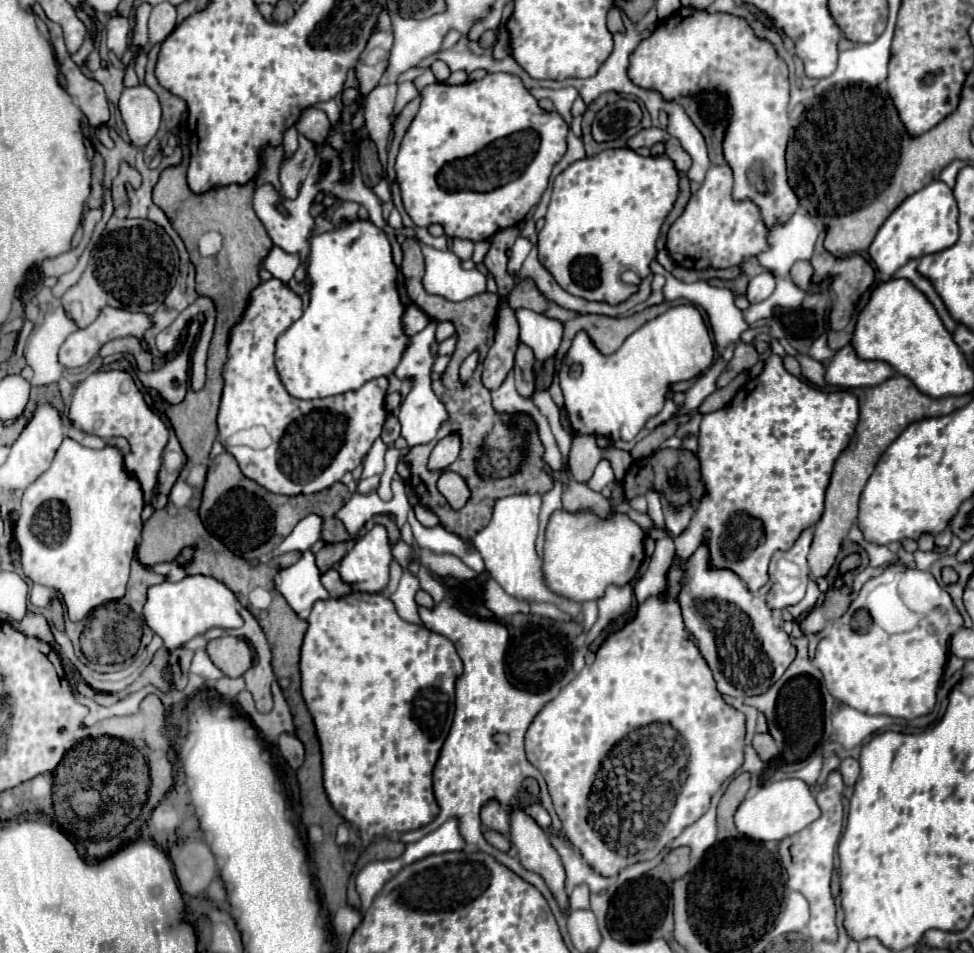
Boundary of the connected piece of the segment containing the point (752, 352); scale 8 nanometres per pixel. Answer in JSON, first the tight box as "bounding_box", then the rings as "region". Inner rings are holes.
{"bounding_box":[727,342,759,374],"region":[[[741,342],[741,344],[735,348],[735,354],[733,354],[733,358],[729,360],[727,368],[729,368],[731,372],[739,374],[741,370],[749,370],[751,366],[755,366],[757,360],[759,360],[759,354],[757,354],[755,346]]]}

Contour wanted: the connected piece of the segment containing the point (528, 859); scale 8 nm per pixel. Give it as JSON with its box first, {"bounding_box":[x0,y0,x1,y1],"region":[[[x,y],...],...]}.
{"bounding_box":[511,810,569,914],"region":[[[523,810],[511,812],[511,844],[517,848],[517,856],[519,856],[519,862],[523,864],[523,868],[543,876],[545,884],[551,888],[551,894],[555,896],[555,900],[559,900],[559,908],[563,908],[563,912],[569,914],[569,898],[565,894],[565,870],[559,860],[559,854],[549,844],[543,828],[539,828],[539,824],[535,824],[535,820],[531,816],[527,816]]]}

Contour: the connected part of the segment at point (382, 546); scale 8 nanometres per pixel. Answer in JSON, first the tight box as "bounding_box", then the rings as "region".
{"bounding_box":[339,524,391,592],"region":[[[375,524],[365,536],[355,540],[355,546],[339,564],[339,574],[357,592],[381,592],[389,582],[391,560],[387,530]]]}

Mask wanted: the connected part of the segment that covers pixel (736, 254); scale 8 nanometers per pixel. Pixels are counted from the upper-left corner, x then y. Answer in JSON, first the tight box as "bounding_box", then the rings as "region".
{"bounding_box":[667,164,767,268],"region":[[[729,164],[711,166],[701,188],[691,196],[685,212],[673,222],[667,234],[667,250],[671,258],[685,268],[731,268],[751,256],[767,250],[767,228],[759,208],[753,202],[735,202],[731,198],[733,174]]]}

